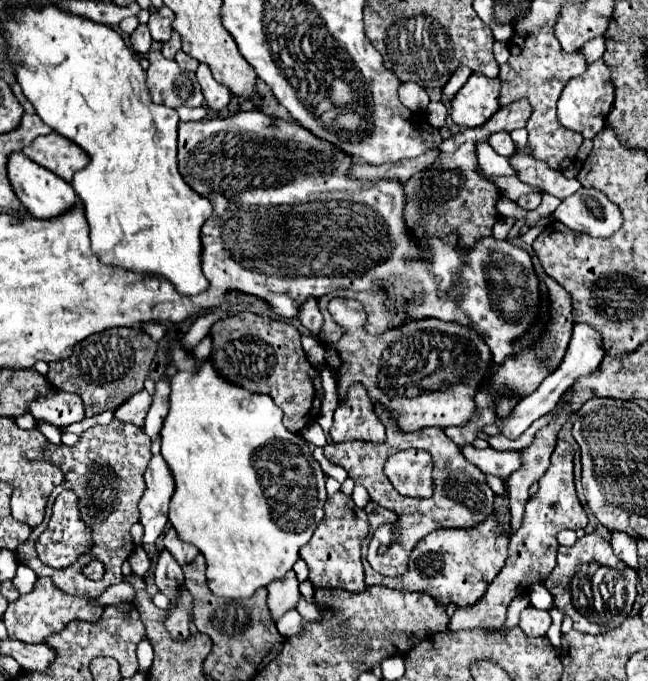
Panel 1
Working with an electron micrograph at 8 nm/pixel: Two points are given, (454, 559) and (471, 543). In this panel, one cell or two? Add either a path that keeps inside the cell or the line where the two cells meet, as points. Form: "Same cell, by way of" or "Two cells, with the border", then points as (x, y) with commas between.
Same cell, by way of (464, 554)

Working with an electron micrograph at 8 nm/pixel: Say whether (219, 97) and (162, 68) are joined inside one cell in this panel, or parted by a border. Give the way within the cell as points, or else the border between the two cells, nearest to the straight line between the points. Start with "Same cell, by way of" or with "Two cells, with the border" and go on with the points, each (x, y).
Two cells, with the border (196, 72), (196, 80), (199, 82), (200, 88), (202, 89), (204, 95), (204, 106)

